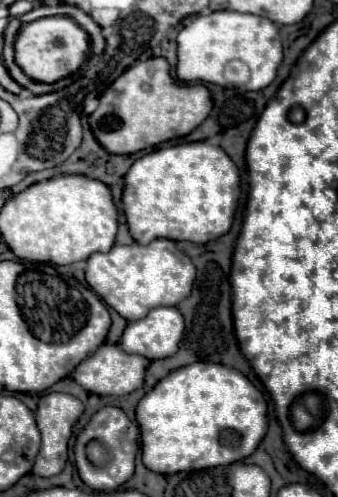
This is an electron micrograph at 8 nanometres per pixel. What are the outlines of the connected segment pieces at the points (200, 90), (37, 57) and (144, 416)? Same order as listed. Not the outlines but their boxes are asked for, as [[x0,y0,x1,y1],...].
[[89,57,213,153],[15,17,89,83],[137,363,267,475]]

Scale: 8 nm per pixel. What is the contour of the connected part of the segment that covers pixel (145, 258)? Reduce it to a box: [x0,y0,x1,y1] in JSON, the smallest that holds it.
[85,239,195,321]

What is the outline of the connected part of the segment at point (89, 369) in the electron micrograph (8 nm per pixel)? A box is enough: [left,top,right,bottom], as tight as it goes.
[73,343,149,395]

